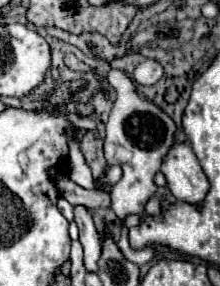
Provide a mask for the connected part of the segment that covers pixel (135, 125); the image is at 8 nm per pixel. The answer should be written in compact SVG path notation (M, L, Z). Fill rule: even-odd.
M111 69L107 73L107 81L117 89L117 99L107 121L103 151L109 165L123 167L123 179L111 191L111 209L119 219L123 219L129 213L145 213L143 205L157 189L153 183L153 175L159 171L161 159L165 157L169 147L175 143L175 123L157 105L137 95L131 79L127 79L123 71Z

